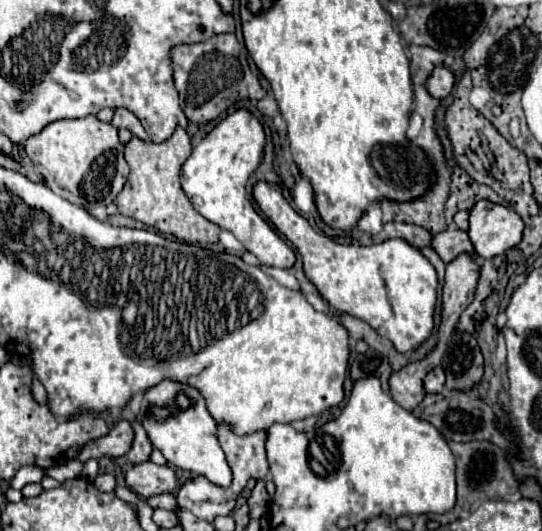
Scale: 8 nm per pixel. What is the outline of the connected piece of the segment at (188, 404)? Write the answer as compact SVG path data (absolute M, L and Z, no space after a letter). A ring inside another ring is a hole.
M164 380L158 386L144 392L138 420L146 428L152 446L158 448L172 466L192 472L192 474L198 474L198 476L206 476L210 482L214 482L222 488L228 488L232 484L232 470L226 462L226 454L218 446L216 422L210 416L206 404L204 404L204 398L198 390L192 390L190 386L174 382L174 380ZM154 406L166 408L168 418L156 420L156 416L152 414Z

